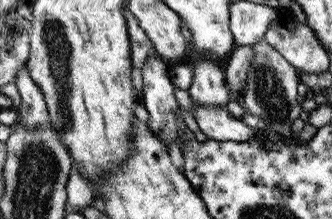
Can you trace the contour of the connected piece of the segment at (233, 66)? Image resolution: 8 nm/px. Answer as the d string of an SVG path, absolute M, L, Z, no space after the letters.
M237 45L230 58L225 62L224 72L229 100L240 100L246 85L247 72L253 64L255 51L251 45Z

